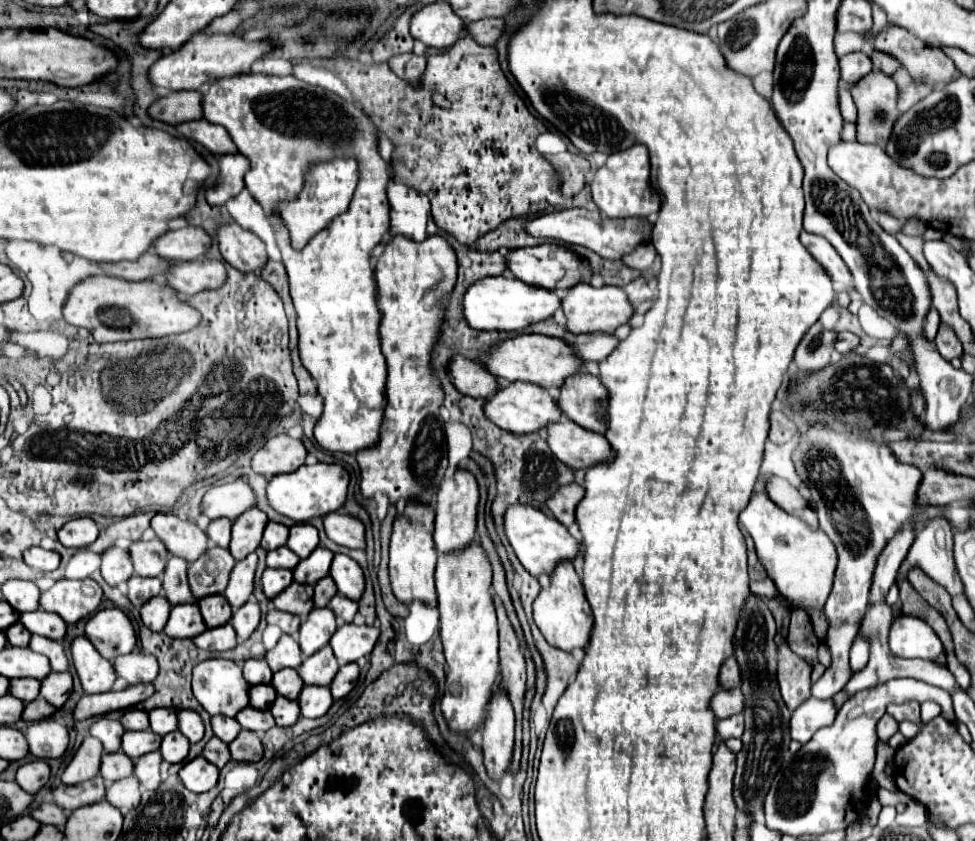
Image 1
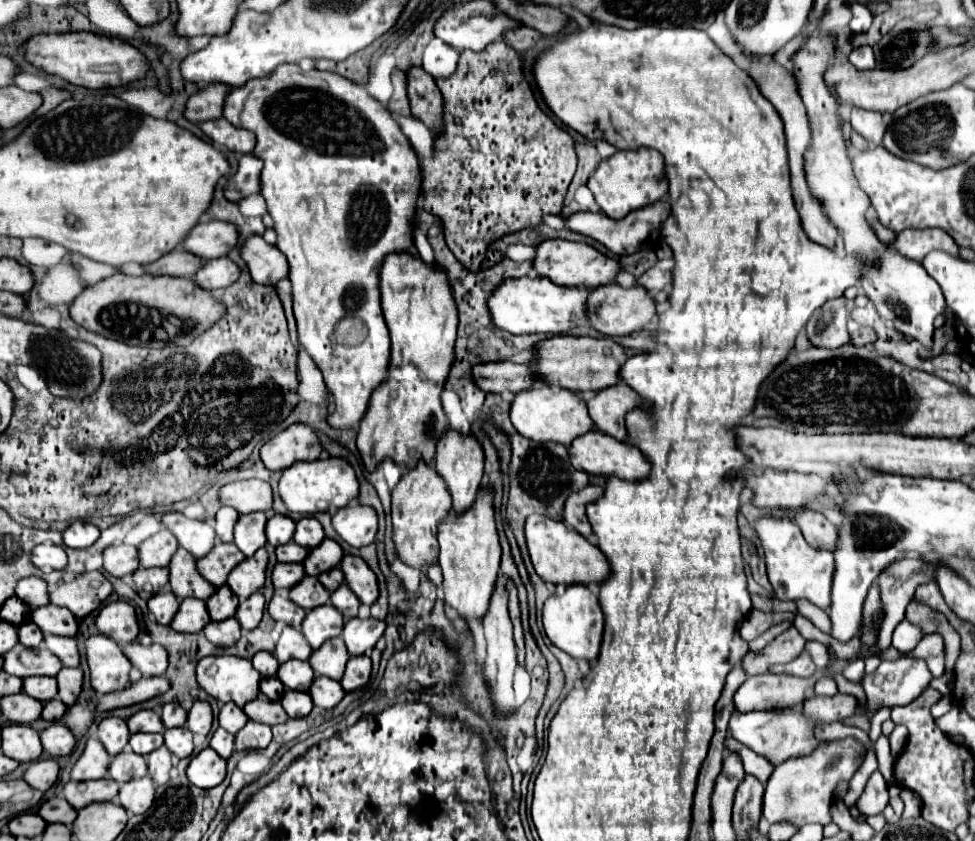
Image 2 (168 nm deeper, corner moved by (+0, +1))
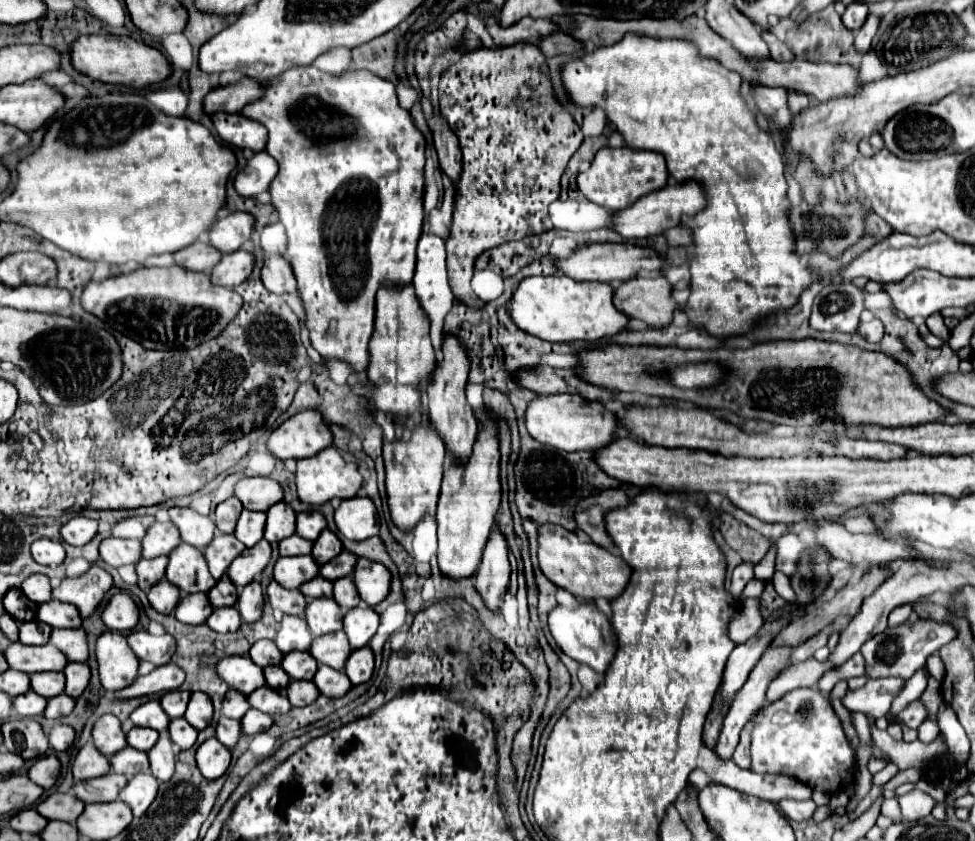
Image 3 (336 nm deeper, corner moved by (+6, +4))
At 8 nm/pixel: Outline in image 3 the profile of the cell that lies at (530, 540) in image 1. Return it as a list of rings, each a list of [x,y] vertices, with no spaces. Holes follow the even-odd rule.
[[[543,525],[539,531],[539,565],[541,571],[545,573],[547,579],[551,579],[557,587],[573,593],[575,597],[583,601],[593,601],[597,597],[605,599],[615,599],[623,593],[625,585],[631,579],[633,569],[629,565],[613,555],[611,551],[595,545],[595,543],[585,543],[579,539],[577,533],[567,531],[559,525]]]

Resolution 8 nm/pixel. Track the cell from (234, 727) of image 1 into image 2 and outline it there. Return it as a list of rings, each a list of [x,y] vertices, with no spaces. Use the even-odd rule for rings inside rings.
[[[231,702],[223,704],[223,708],[219,712],[219,726],[221,728],[225,728],[231,734],[237,734],[245,724],[247,724],[247,716],[243,716],[241,708],[237,708]]]

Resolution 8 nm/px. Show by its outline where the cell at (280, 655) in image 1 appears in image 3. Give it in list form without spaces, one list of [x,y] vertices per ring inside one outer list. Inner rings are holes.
[[[285,615],[281,621],[281,629],[275,637],[277,647],[283,653],[289,651],[307,651],[313,641],[313,635],[309,633],[309,627],[305,625],[305,619],[297,615]]]

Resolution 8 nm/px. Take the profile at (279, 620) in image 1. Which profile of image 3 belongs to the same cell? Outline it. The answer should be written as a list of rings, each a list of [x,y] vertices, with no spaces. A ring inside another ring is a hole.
[[[271,581],[269,589],[267,589],[269,601],[273,609],[281,609],[287,615],[297,615],[303,617],[305,615],[305,605],[307,605],[307,597],[303,593],[299,593],[299,589],[291,591],[285,589],[281,585],[277,585],[277,581]]]

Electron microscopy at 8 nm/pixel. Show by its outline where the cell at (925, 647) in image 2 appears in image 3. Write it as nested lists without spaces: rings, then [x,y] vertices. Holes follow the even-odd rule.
[[[929,677],[929,685],[927,685],[925,693],[921,695],[921,701],[925,701],[925,705],[929,705],[929,717],[927,719],[937,723],[937,709],[941,705],[941,685],[933,677]]]

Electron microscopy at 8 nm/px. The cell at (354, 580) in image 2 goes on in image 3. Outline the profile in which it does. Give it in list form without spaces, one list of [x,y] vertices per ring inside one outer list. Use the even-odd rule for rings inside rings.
[[[359,559],[357,565],[355,565],[353,581],[355,581],[355,587],[357,587],[359,595],[361,595],[361,599],[367,605],[375,607],[377,603],[381,603],[389,595],[391,573],[381,563]]]

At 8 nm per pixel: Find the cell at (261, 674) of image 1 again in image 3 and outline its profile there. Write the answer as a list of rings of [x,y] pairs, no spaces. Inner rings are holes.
[[[269,639],[257,641],[257,643],[251,647],[249,655],[251,655],[251,659],[253,659],[259,667],[281,665],[281,657],[283,657],[283,653],[277,649],[277,645],[273,645],[273,641],[269,641]]]

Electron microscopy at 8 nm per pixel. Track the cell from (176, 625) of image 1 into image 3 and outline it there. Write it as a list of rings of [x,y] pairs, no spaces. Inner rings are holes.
[[[193,593],[183,595],[179,605],[175,607],[175,617],[181,623],[189,625],[201,625],[207,621],[207,617],[213,613],[213,605],[209,605],[207,593]]]

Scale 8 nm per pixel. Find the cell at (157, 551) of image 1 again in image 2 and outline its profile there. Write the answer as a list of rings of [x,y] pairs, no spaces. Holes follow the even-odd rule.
[[[161,530],[139,544],[139,564],[143,568],[165,568],[177,548],[175,536],[169,530]]]

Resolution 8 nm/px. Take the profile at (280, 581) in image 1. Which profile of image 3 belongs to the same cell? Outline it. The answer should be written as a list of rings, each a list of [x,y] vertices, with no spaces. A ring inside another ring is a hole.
[[[311,555],[305,557],[279,557],[275,563],[275,581],[285,589],[299,589],[303,583],[319,575],[319,565]]]

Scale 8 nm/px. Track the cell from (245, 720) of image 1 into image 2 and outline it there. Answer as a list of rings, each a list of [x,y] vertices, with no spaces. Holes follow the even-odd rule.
[[[261,694],[255,700],[251,700],[249,704],[245,704],[243,712],[247,714],[249,720],[255,720],[259,724],[269,724],[269,726],[283,724],[287,720],[287,714],[281,708],[281,704],[279,702],[271,702],[265,696],[261,696]]]

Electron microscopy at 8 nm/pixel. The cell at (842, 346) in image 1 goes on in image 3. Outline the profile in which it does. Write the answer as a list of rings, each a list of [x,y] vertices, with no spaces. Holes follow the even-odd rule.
[[[871,319],[867,323],[859,325],[859,333],[863,339],[867,339],[869,343],[877,343],[883,337],[883,323],[879,319]]]

